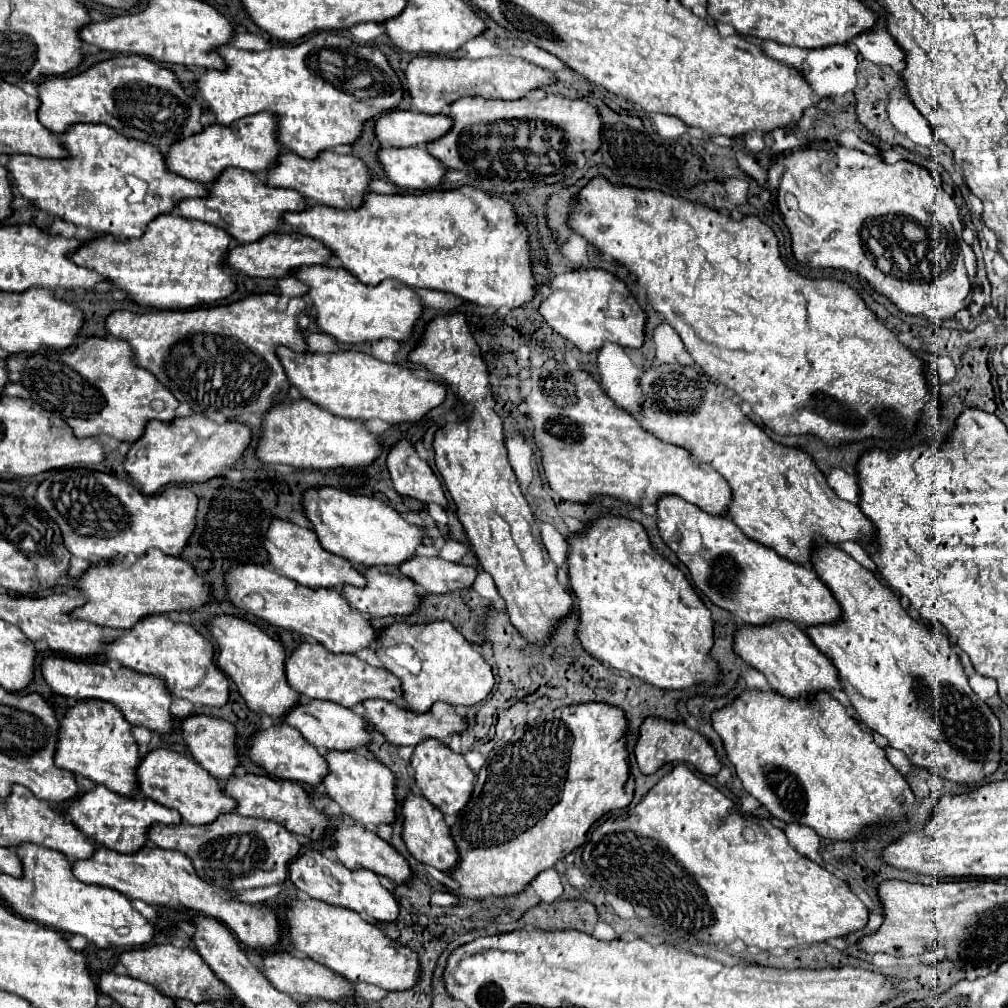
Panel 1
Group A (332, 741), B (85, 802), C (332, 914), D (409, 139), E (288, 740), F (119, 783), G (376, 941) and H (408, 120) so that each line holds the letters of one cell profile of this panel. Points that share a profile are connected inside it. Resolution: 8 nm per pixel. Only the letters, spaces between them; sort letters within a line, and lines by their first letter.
A
B
C G
D H
E
F

